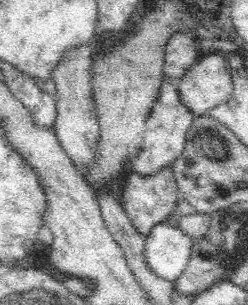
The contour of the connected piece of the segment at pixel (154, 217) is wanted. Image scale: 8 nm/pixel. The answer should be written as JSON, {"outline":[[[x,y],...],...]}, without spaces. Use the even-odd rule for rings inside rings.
{"outline":[[[167,166],[153,175],[139,175],[131,172],[130,175],[127,175],[127,181],[123,185],[119,202],[133,227],[136,227],[139,233],[147,235],[157,223],[163,223],[167,221],[171,214],[176,214],[176,205],[179,198],[174,173],[170,166]]]}

